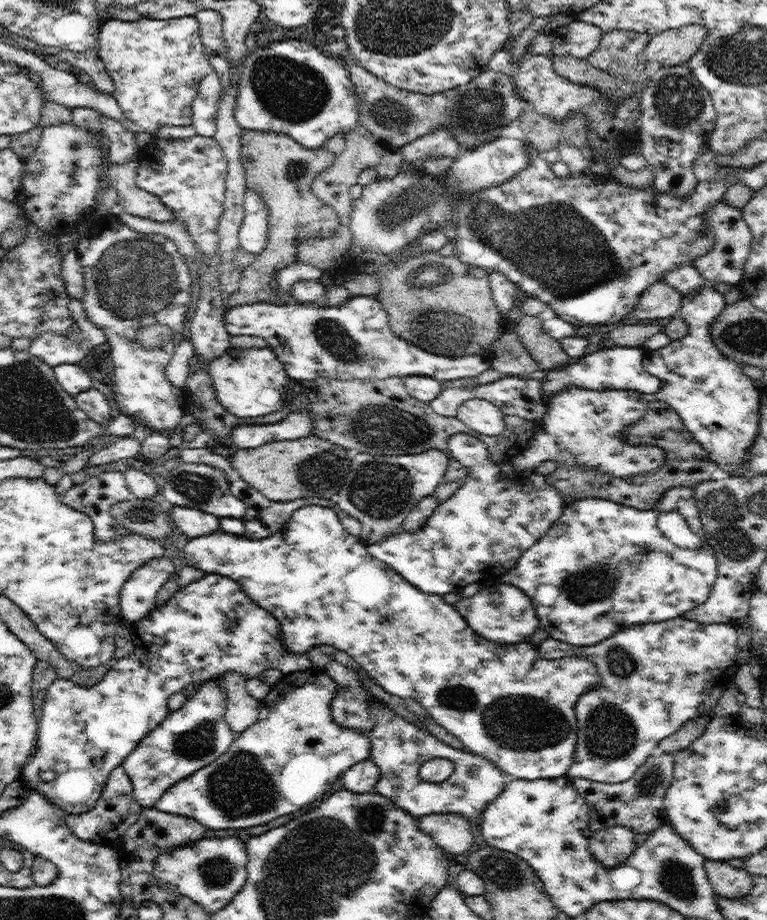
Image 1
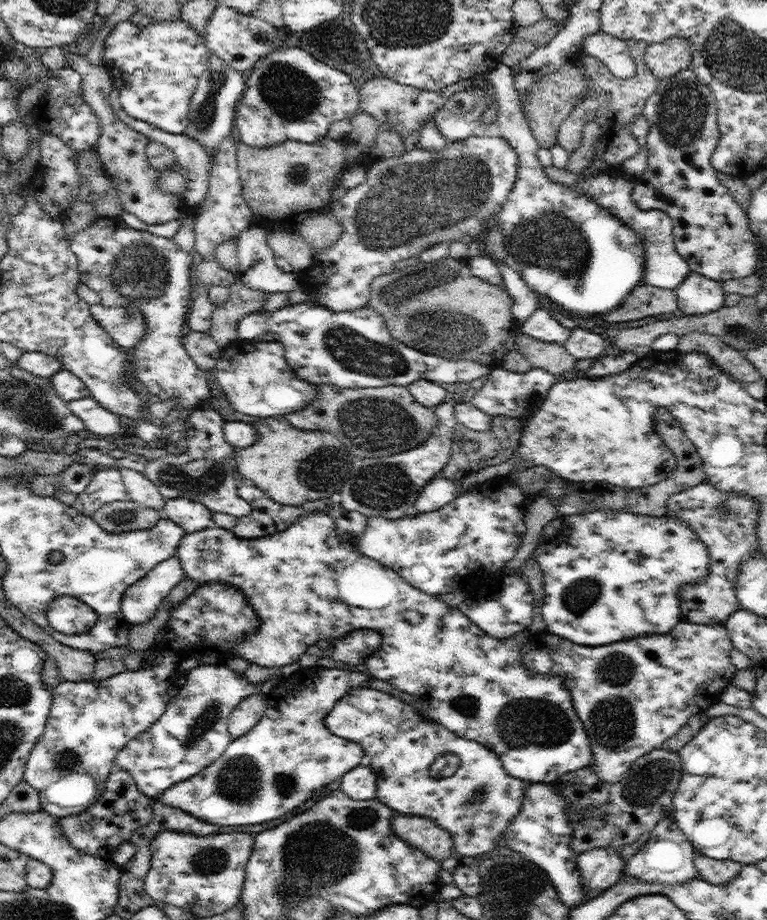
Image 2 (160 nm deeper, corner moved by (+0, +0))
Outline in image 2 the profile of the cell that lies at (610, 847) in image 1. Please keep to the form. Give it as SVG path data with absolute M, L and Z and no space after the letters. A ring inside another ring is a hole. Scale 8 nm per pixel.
M599 846L578 854L576 859L588 901L613 887L622 877L625 867L618 848Z

